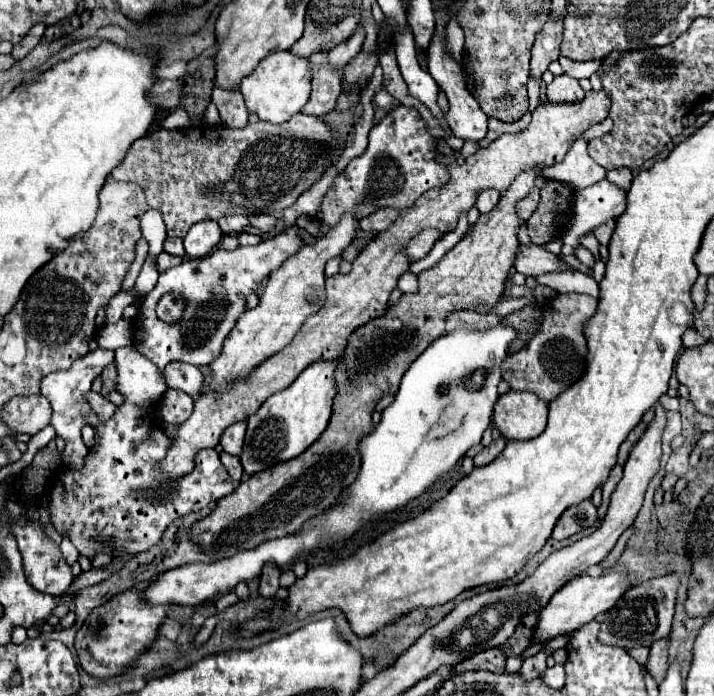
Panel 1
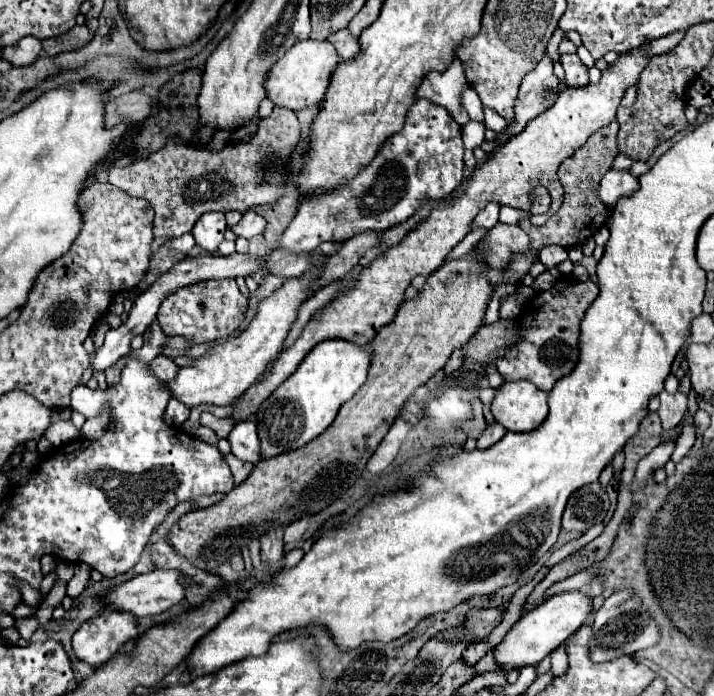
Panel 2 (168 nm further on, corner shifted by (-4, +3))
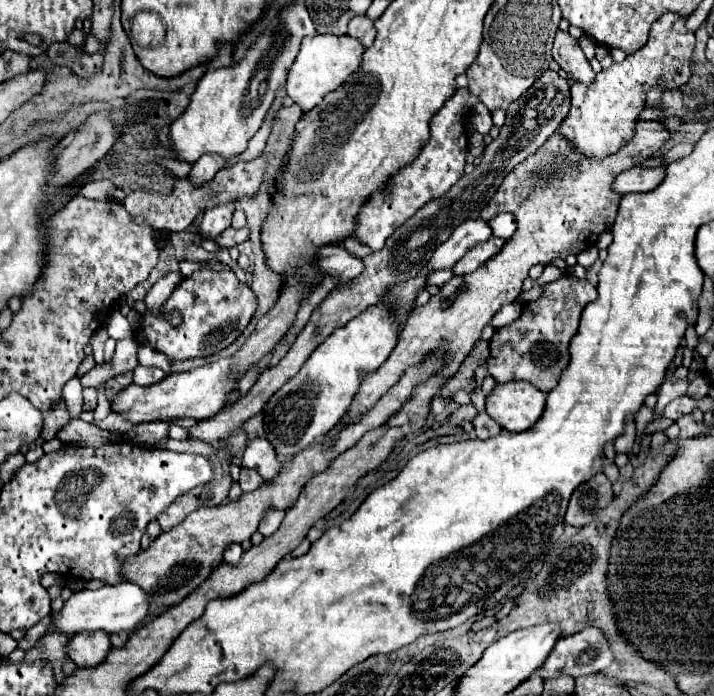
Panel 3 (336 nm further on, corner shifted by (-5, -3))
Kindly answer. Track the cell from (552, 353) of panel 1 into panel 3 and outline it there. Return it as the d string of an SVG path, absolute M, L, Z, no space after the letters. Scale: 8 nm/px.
M562 274L558 280L542 288L542 296L524 304L520 318L494 332L490 342L490 358L486 368L496 382L526 380L542 392L556 388L562 370L570 362L568 344L578 330L580 314L586 304L596 300L598 292L588 280L578 280L572 274Z

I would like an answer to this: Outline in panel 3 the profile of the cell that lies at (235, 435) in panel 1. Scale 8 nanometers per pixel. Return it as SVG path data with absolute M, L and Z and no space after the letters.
M254 438L248 442L246 452L242 456L242 464L250 470L256 470L266 482L270 482L280 472L282 466L272 444L268 444L268 440L264 438Z

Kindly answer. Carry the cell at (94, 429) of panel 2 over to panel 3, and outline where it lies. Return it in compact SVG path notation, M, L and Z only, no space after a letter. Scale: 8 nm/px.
M138 366L134 370L134 384L138 386L152 386L160 380L166 378L166 372L160 370L160 368L144 368L144 366Z

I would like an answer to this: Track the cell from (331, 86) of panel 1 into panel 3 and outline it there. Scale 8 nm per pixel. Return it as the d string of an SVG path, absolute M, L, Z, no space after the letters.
M360 14L360 16L354 16L350 20L350 26L348 26L348 34L350 36L356 36L362 40L362 44L368 48L372 46L374 38L376 38L376 28L374 28L374 20L370 20L368 16Z

